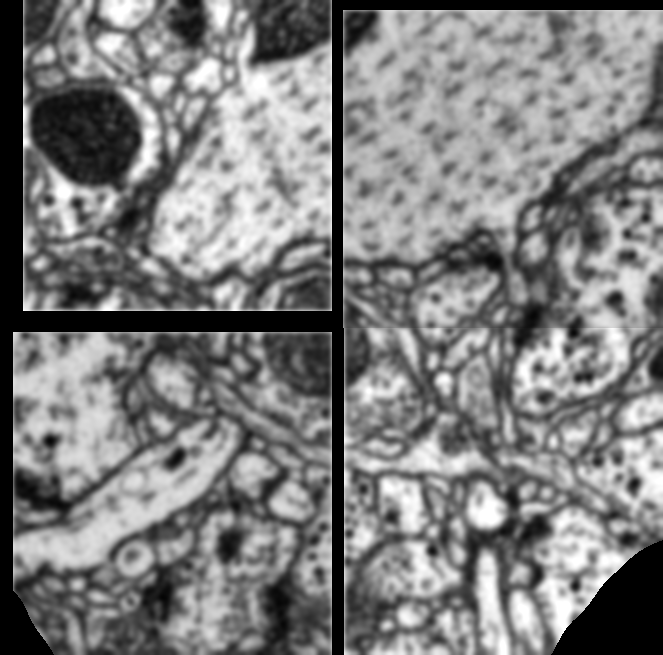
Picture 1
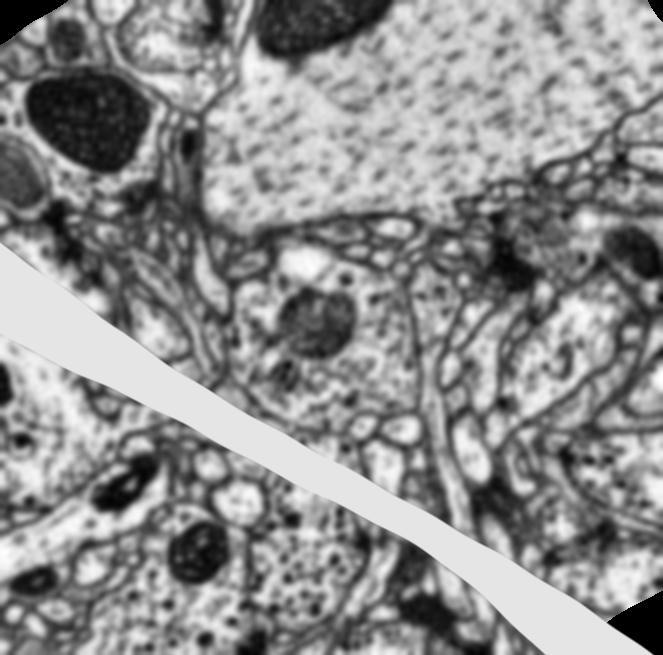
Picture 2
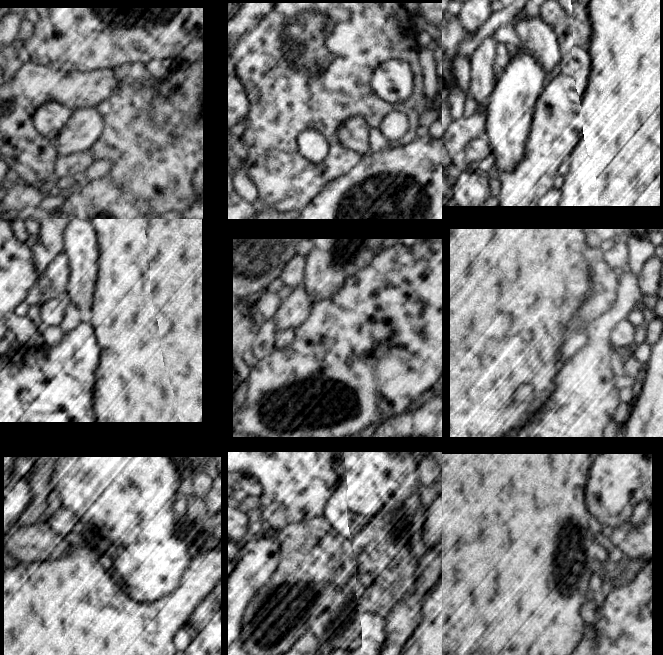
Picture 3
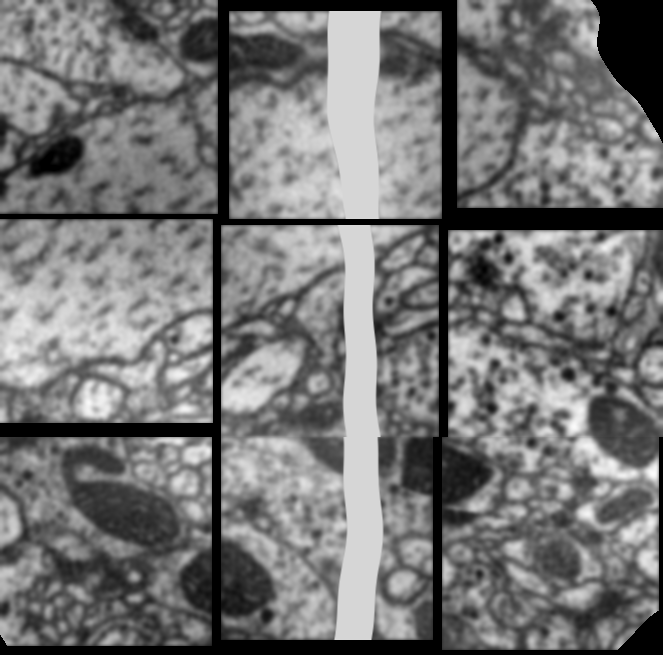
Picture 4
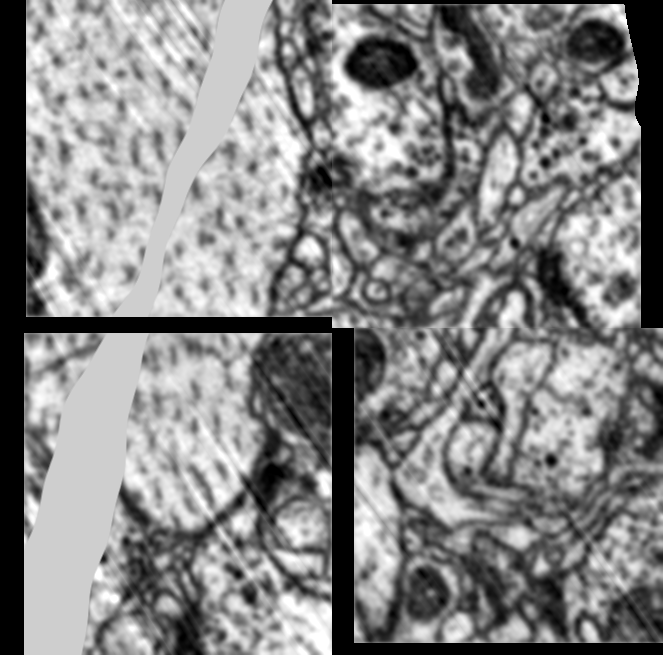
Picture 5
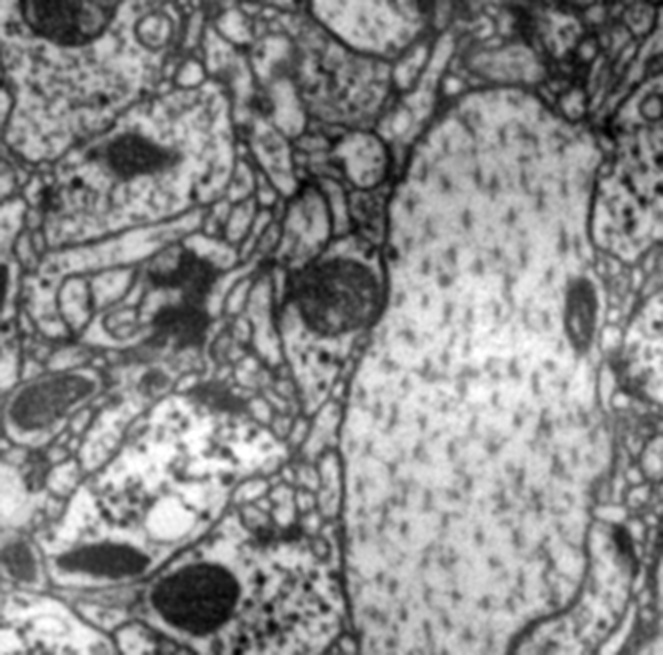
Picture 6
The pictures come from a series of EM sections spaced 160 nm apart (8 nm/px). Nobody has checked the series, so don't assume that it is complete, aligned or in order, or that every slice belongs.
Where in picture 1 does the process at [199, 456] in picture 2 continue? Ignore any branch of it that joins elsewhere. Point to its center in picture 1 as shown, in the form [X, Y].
[250, 471]

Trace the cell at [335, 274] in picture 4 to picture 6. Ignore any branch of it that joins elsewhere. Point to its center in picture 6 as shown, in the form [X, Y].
[330, 499]

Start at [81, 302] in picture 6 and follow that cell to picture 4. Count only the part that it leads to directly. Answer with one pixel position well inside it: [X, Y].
[402, 582]

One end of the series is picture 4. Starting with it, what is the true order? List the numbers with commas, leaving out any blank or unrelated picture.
4, 3, 6, 5, 1, 2

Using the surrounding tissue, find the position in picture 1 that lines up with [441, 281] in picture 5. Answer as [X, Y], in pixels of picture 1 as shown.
[478, 428]

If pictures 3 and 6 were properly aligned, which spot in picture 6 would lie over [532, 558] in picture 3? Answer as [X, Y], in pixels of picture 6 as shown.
[547, 286]

